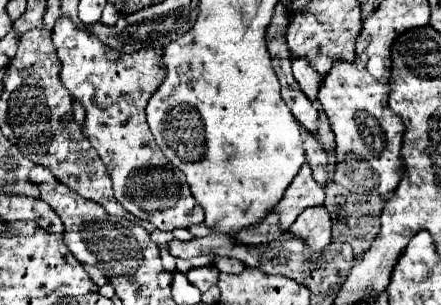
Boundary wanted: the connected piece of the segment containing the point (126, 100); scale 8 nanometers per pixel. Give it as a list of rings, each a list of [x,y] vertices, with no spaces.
[[[61,16],[53,28],[53,44],[57,48],[61,60],[61,82],[69,90],[69,94],[85,108],[85,124],[81,132],[97,150],[99,158],[105,162],[109,176],[113,180],[113,192],[117,202],[129,210],[135,218],[151,222],[159,230],[173,228],[189,228],[191,224],[203,222],[203,210],[197,206],[189,184],[185,182],[185,174],[177,170],[159,150],[145,124],[145,106],[149,96],[155,92],[157,84],[163,78],[163,68],[159,62],[161,50],[139,50],[133,54],[123,54],[119,50],[107,48],[99,38],[89,32],[79,30],[67,16]]]

